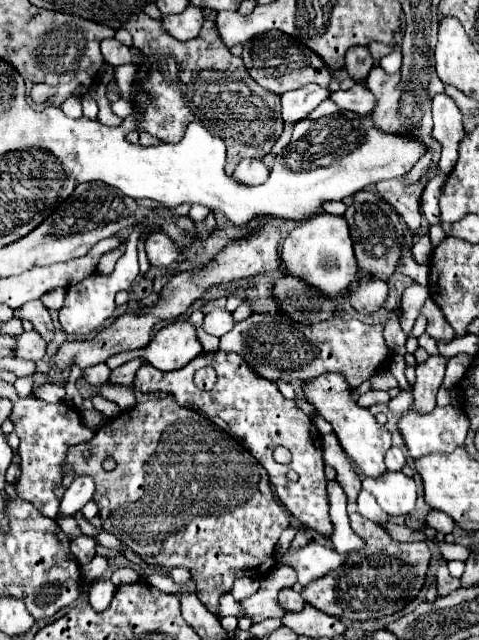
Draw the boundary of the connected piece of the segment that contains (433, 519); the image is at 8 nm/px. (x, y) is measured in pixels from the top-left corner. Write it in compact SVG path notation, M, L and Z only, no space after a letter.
M431 511L431 513L427 515L427 525L435 527L437 531L441 531L441 533L447 535L447 533L453 531L455 521L453 521L447 513L443 513L443 511Z

